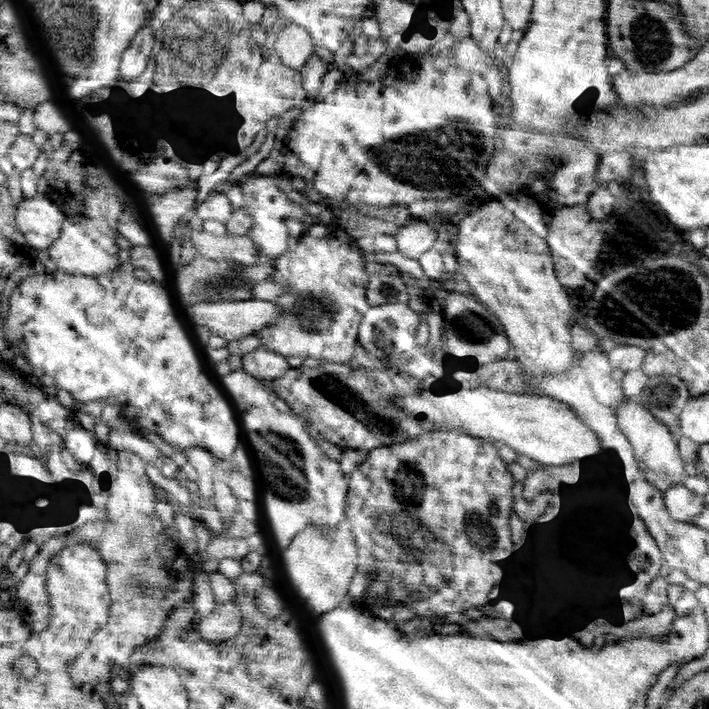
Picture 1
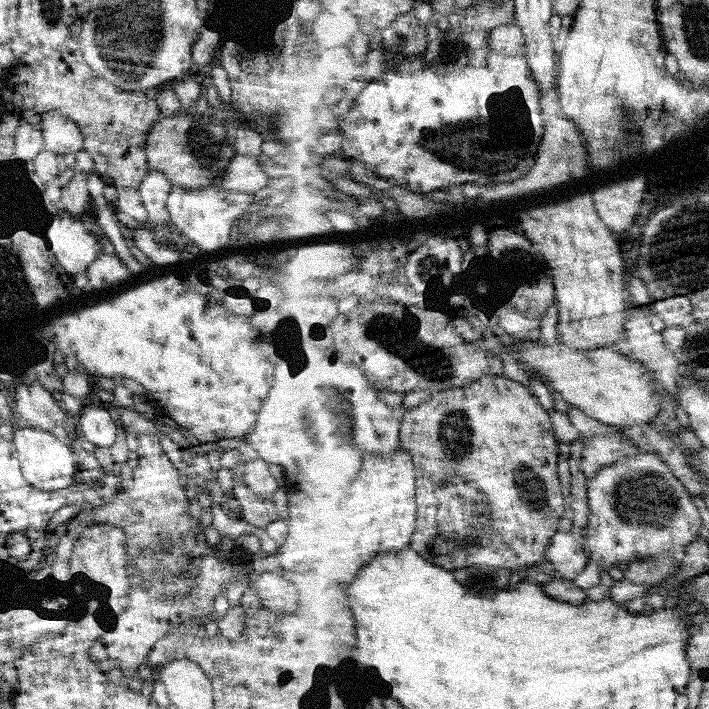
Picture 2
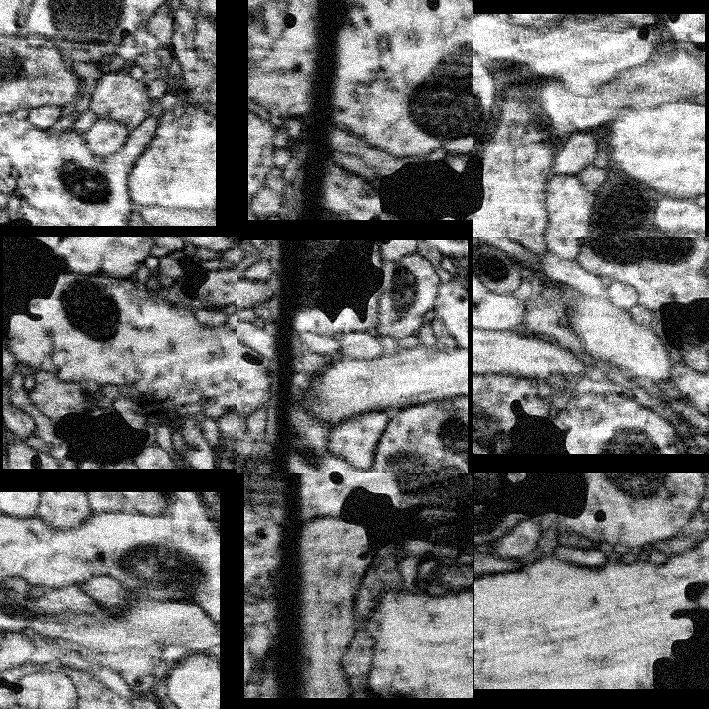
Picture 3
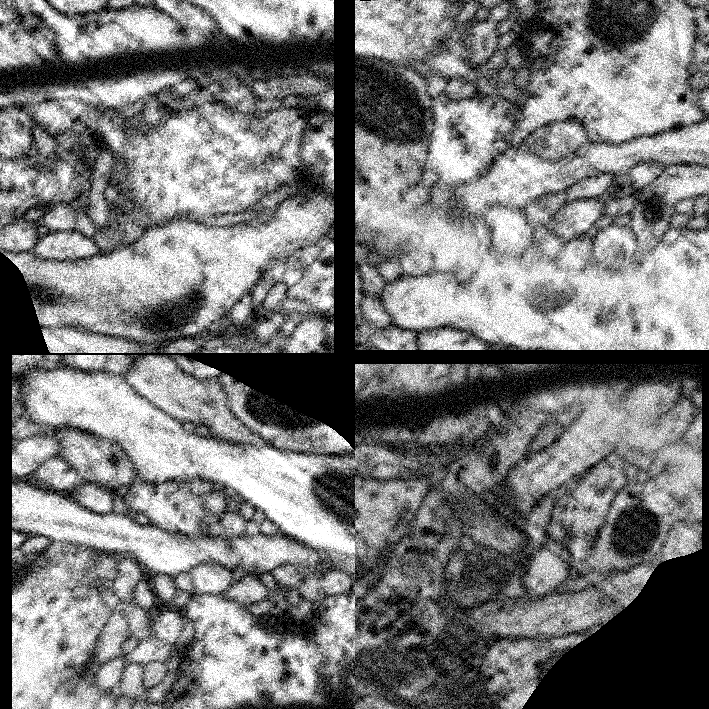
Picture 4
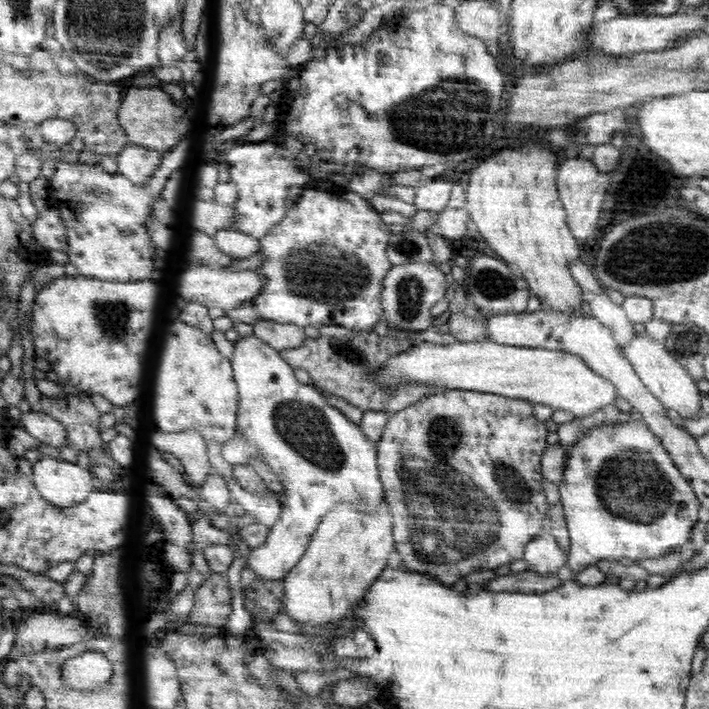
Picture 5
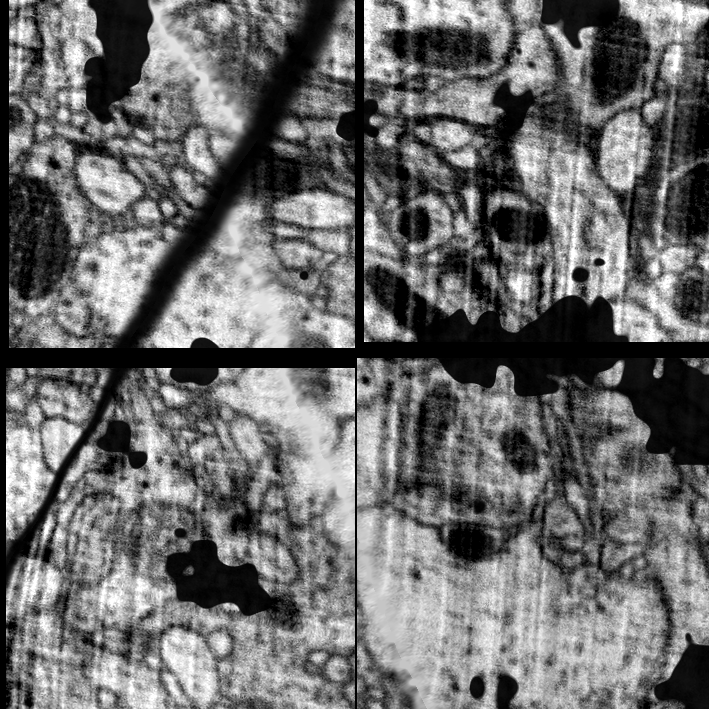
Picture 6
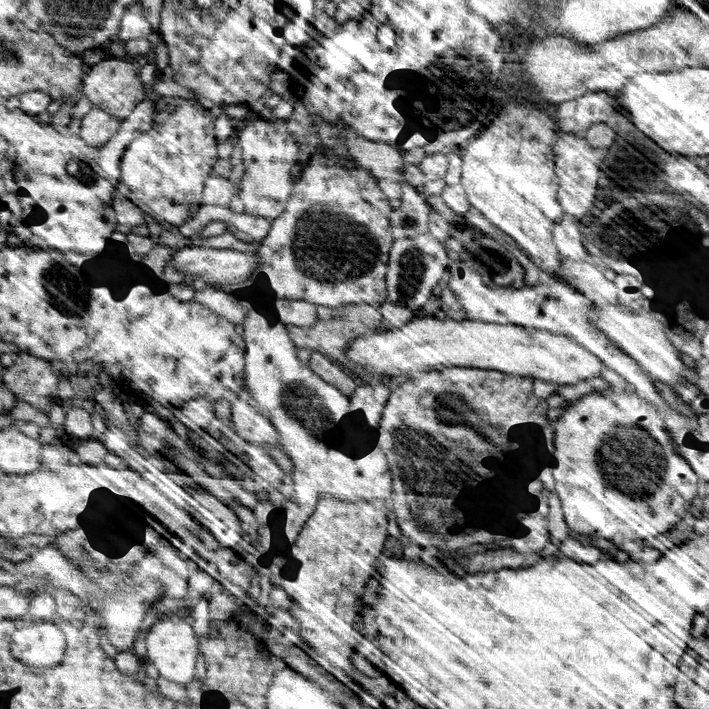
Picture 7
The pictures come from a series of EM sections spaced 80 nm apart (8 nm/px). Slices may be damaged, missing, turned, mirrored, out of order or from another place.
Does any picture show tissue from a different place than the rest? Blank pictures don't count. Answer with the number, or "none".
4

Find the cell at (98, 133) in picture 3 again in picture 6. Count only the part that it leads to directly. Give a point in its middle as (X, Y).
(195, 149)

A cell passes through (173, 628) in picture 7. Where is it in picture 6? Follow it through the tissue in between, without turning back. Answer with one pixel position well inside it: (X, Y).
(188, 658)

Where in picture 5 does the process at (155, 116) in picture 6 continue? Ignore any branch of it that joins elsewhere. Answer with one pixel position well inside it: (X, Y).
(23, 90)

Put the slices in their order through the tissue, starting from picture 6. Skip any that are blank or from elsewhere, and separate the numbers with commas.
6, 2, 1, 5, 7, 3

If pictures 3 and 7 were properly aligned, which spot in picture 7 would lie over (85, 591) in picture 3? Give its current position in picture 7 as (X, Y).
(73, 545)

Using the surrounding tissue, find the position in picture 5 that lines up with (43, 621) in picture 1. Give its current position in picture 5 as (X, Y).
(108, 622)

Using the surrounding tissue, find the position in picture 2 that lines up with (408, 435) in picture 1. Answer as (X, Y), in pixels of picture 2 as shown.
(457, 377)

